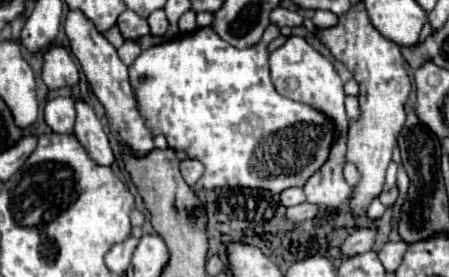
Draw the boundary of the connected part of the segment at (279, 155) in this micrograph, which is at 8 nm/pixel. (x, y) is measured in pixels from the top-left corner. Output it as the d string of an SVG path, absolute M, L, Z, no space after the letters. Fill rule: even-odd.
M270 25L254 47L236 49L220 39L212 27L200 27L194 33L186 33L172 41L144 49L128 67L136 107L152 135L164 135L172 149L182 151L204 165L206 171L192 187L194 193L200 189L210 191L222 187L250 187L282 193L288 187L304 187L306 179L326 161L334 139L334 125L330 119L304 103L280 95L270 81L268 43L278 35L280 29ZM140 77L146 77L146 81L140 83Z

